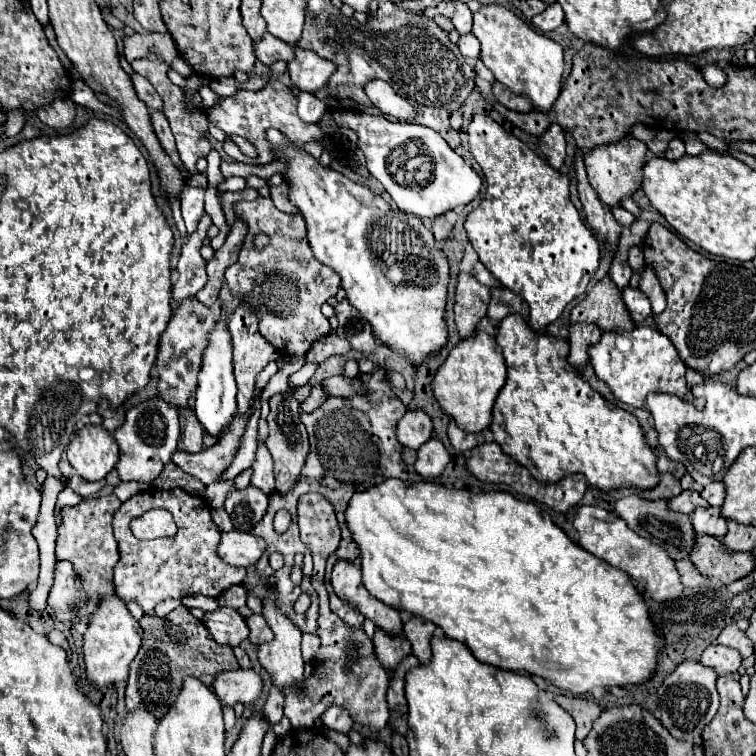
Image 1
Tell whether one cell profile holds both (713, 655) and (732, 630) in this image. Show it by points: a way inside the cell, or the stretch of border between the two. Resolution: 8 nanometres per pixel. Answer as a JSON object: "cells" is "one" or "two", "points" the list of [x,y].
{"cells":"two","points":[[715,643],[721,644],[722,646],[729,646],[730,648],[735,648],[743,656],[743,658]]}

